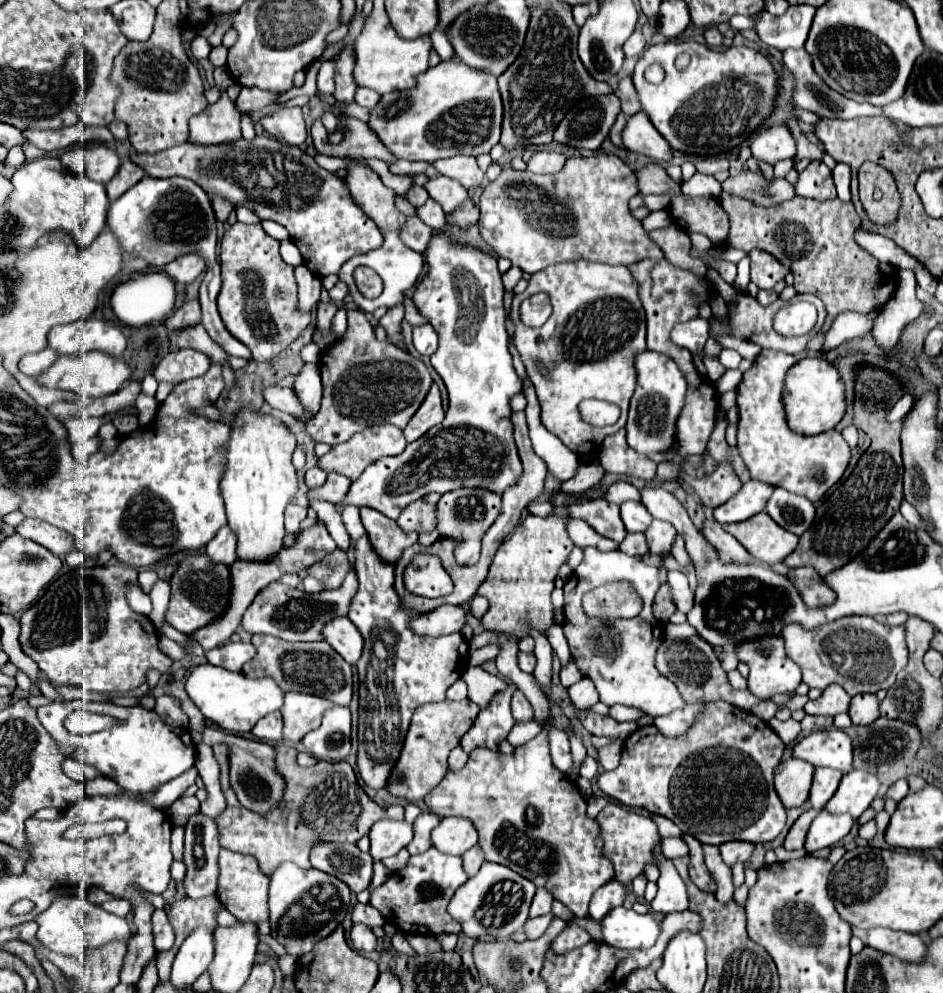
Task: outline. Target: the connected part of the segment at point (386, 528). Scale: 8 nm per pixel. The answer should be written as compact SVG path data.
M360 507L360 519L366 527L370 543L374 543L378 555L382 555L382 559L386 559L390 565L398 563L402 551L418 541L416 533L402 533L396 521L388 519L380 511L372 511L370 507Z

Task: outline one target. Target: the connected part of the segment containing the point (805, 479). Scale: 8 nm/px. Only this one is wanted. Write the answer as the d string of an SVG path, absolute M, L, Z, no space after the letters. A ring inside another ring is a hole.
M762 351L752 367L742 373L742 381L736 387L738 405L738 453L750 471L750 479L762 481L774 487L782 487L796 495L818 503L826 491L836 485L850 463L850 445L836 429L820 435L800 435L790 431L786 425L782 387L784 375L794 365L796 359L782 351Z

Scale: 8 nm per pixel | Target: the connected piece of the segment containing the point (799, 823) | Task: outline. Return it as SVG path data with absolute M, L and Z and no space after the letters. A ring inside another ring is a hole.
M814 809L804 811L804 813L796 819L796 823L790 827L790 831L788 831L782 847L784 847L784 849L804 849L804 839L806 839L808 827L810 827L810 823L812 823L812 819L814 819L816 815L818 815L818 811L814 811Z

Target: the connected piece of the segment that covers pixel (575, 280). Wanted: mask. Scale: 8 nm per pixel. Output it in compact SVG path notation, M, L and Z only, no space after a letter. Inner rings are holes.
M576 261L576 263L556 263L546 267L540 273L534 273L530 279L528 289L522 295L514 295L512 301L512 319L516 323L516 347L520 351L522 363L532 379L538 401L542 407L542 425L552 431L570 451L580 457L594 455L604 437L616 433L626 425L628 403L636 387L636 371L634 371L634 355L646 349L646 317L642 303L638 299L638 287L632 279L630 271L622 265L606 265L606 263L590 263L590 261ZM536 293L546 293L552 303L550 319L538 327L526 327L520 321L520 303ZM536 363L544 363L548 373L542 375ZM582 399L602 399L620 407L620 419L610 427L590 427L578 415L578 403Z

